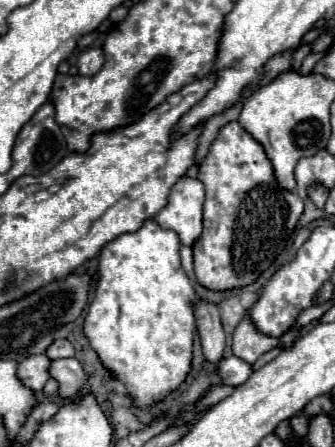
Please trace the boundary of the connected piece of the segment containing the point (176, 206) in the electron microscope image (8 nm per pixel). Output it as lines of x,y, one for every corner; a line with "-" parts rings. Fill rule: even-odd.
180,178
168,196
168,204
156,214
156,222
174,230
184,246
192,246
202,234
202,206
204,206
204,184
198,178

